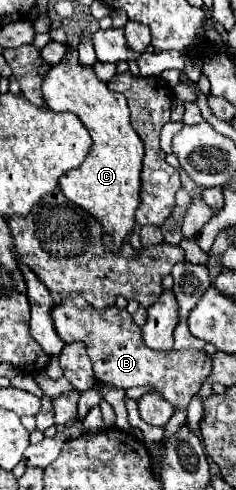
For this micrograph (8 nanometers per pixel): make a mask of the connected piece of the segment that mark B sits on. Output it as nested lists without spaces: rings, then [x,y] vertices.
[[[81,296],[65,298],[53,308],[53,324],[65,344],[81,340],[87,346],[87,354],[93,362],[97,380],[123,390],[133,386],[149,386],[153,392],[161,394],[175,410],[187,410],[189,402],[193,396],[197,396],[213,370],[213,358],[205,350],[185,348],[157,352],[147,348],[141,338],[141,328],[133,322],[127,310],[117,306],[95,310]]]

